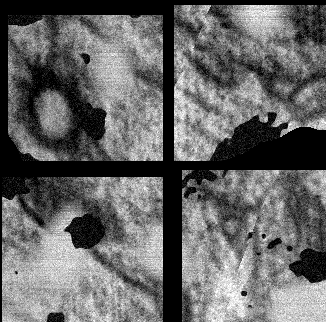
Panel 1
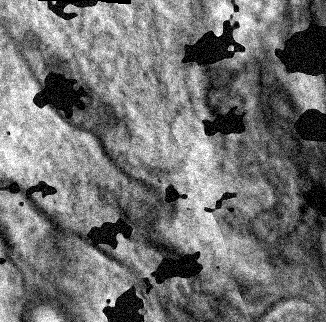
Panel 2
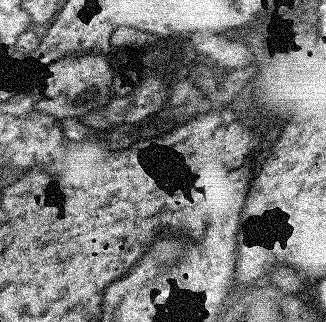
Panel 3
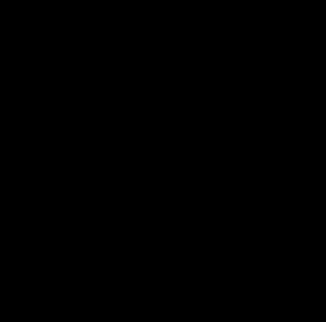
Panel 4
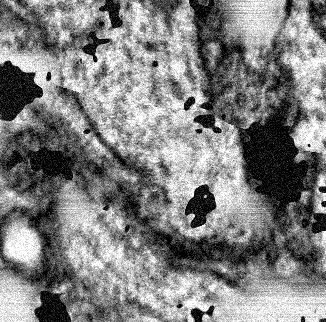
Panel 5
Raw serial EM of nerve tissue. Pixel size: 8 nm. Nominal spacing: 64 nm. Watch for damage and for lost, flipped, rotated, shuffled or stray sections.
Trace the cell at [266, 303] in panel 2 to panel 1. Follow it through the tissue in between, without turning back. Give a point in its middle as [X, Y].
[283, 88]

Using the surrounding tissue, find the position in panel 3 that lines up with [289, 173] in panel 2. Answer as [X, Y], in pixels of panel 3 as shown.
[149, 80]

